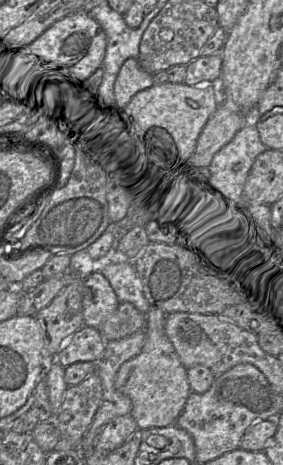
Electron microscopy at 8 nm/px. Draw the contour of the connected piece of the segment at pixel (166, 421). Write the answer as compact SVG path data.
M157 306L146 313L146 343L140 354L121 365L115 379L116 389L131 400L131 415L141 430L175 424L192 392L187 369L165 333L167 314Z

